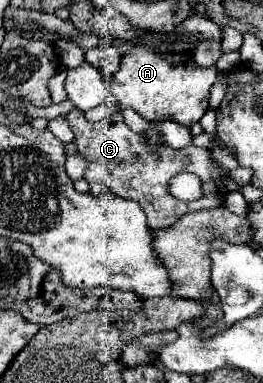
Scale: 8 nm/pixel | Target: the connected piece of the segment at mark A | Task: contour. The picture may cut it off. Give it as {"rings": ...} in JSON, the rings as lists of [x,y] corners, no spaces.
{"rings":[[[133,49],[127,55],[123,55],[121,59],[121,69],[115,73],[115,77],[109,81],[111,87],[111,95],[115,97],[115,101],[121,107],[129,107],[133,111],[137,111],[143,119],[171,119],[177,121],[181,125],[193,125],[195,121],[199,121],[203,117],[203,113],[209,107],[209,89],[215,83],[217,77],[217,69],[215,67],[207,67],[201,69],[193,63],[191,55],[167,55],[163,57],[161,53],[151,53],[147,49]]]}

